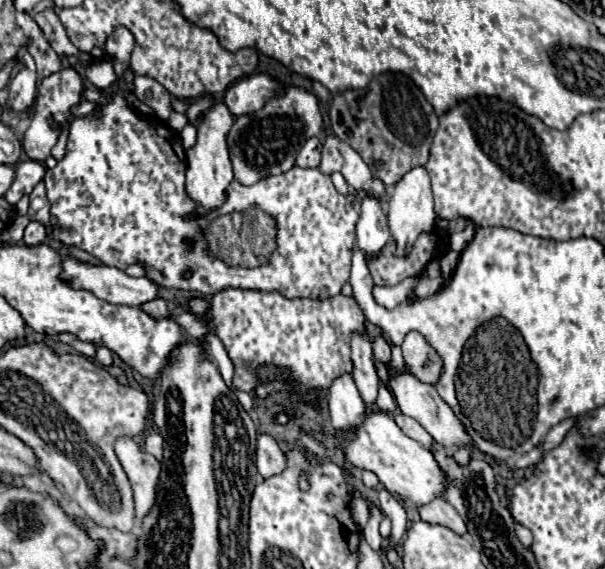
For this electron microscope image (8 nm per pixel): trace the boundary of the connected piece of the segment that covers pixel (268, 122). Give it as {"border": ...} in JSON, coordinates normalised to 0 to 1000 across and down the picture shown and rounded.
{"border":[[[471,151],[468,165],[451,169],[435,193],[388,207],[388,218],[375,239],[388,316],[412,327],[431,313],[474,302],[488,288],[488,274],[501,253],[531,236],[531,221],[534,204],[524,172],[504,155]]]}

